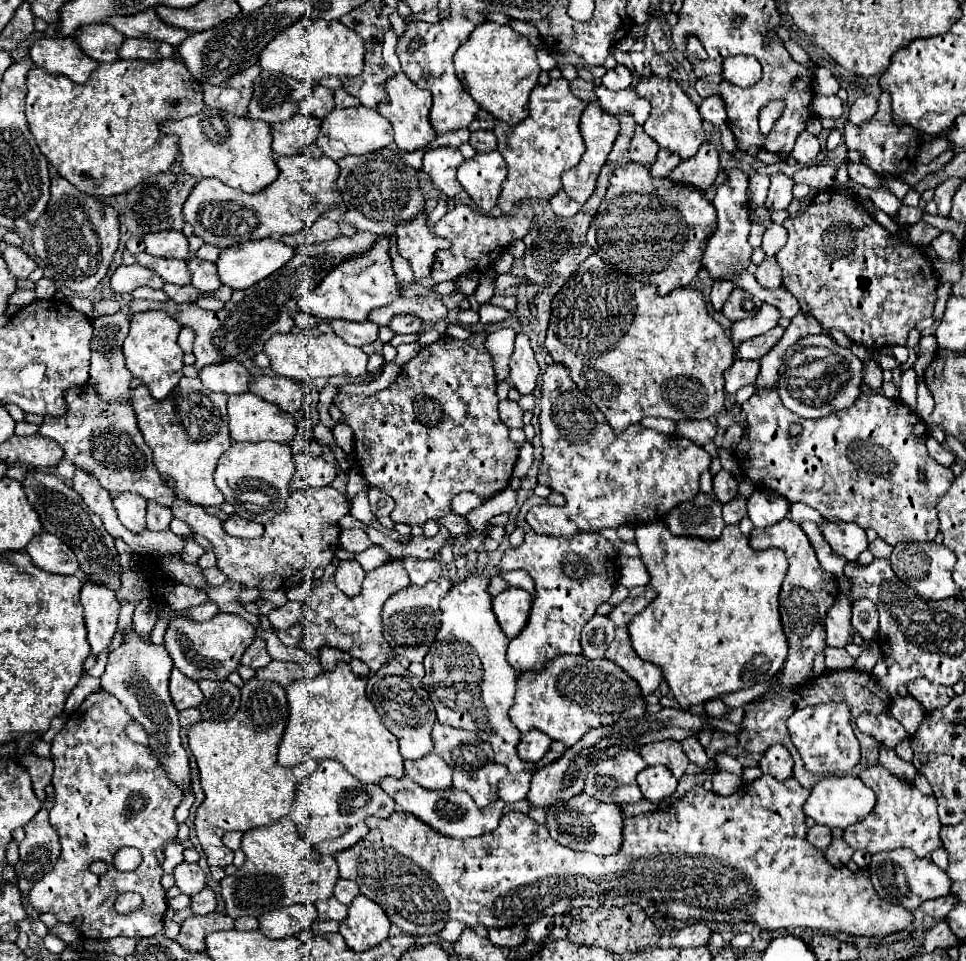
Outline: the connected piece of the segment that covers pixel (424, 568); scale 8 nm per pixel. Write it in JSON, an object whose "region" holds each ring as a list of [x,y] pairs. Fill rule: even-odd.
{"region":[[[407,556],[407,558],[401,558],[401,564],[409,572],[411,584],[417,584],[417,586],[423,586],[431,580],[437,580],[437,576],[441,576],[441,566],[435,558],[419,560],[419,558]]]}

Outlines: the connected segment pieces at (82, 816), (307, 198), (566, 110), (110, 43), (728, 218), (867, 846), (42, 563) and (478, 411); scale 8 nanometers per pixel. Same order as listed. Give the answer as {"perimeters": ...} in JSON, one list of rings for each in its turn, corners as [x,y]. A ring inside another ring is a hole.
{"perimeters":[[[[99,688],[83,700],[77,712],[67,718],[65,728],[53,738],[51,746],[51,760],[55,764],[55,800],[49,812],[49,822],[59,834],[61,854],[53,870],[33,886],[29,902],[41,912],[55,914],[61,922],[69,924],[77,920],[83,938],[143,938],[147,934],[159,934],[163,930],[163,914],[167,908],[167,900],[165,890],[159,884],[163,868],[159,866],[155,852],[165,850],[167,844],[177,838],[179,824],[175,820],[175,810],[179,808],[183,794],[169,778],[155,752],[149,746],[141,746],[127,738],[125,728],[129,722],[133,722],[133,716],[125,710],[125,706],[113,694]],[[123,846],[133,846],[143,854],[143,862],[133,872],[119,872],[113,866],[113,854]],[[95,860],[103,860],[107,864],[107,872],[103,876],[95,876],[93,872],[89,872],[89,864]],[[123,892],[139,892],[143,896],[143,906],[135,912],[119,914],[113,902]]],[[[299,152],[295,156],[279,156],[277,168],[277,180],[255,194],[229,192],[229,186],[221,184],[217,178],[203,178],[197,182],[183,204],[183,218],[193,226],[193,234],[217,248],[229,248],[259,238],[279,238],[281,234],[299,232],[313,224],[325,208],[329,210],[341,204],[339,194],[335,192],[335,180],[339,174],[335,160]]],[[[565,78],[551,80],[547,86],[535,86],[531,92],[529,118],[509,126],[507,122],[495,122],[495,136],[499,140],[497,150],[507,162],[509,176],[505,180],[503,192],[497,206],[507,214],[517,200],[523,198],[551,198],[561,190],[561,172],[575,168],[581,154],[585,152],[583,138],[579,134],[579,116],[587,102],[571,94],[569,82]]],[[[101,24],[81,26],[81,30],[77,30],[73,38],[79,44],[79,48],[85,52],[85,56],[97,62],[117,60],[117,50],[125,40],[121,32],[115,32],[111,26],[101,26]]],[[[727,168],[725,170],[729,176],[727,180],[717,188],[713,206],[717,208],[717,230],[709,238],[701,264],[709,272],[711,278],[723,278],[723,276],[739,276],[747,270],[751,262],[751,252],[753,246],[749,244],[749,230],[751,230],[751,220],[749,220],[749,198],[747,198],[747,174],[739,168]]],[[[881,764],[867,766],[859,778],[875,792],[877,804],[871,814],[865,816],[865,820],[851,824],[843,840],[853,848],[853,850],[867,850],[871,854],[883,852],[883,850],[895,850],[895,848],[911,848],[917,856],[929,858],[937,848],[943,848],[943,840],[939,836],[941,822],[937,816],[937,800],[935,796],[925,796],[921,794],[913,784],[893,776],[887,768]]],[[[43,532],[43,534],[35,536],[25,550],[33,558],[33,564],[45,572],[75,574],[79,568],[79,562],[75,558],[73,550],[69,546],[65,546],[65,542],[61,542],[53,534]]],[[[473,332],[467,340],[457,340],[457,338],[451,338],[451,336],[441,336],[441,340],[433,342],[433,344],[427,344],[423,346],[417,356],[413,360],[409,360],[403,368],[401,368],[401,374],[399,378],[385,390],[373,394],[373,396],[349,396],[349,394],[337,394],[333,404],[345,414],[345,424],[349,424],[355,432],[355,460],[359,462],[359,468],[361,468],[361,474],[363,478],[371,484],[371,486],[377,486],[381,490],[385,490],[393,500],[395,500],[395,510],[391,512],[391,520],[393,522],[401,522],[401,524],[417,524],[417,526],[423,526],[427,520],[435,520],[439,522],[441,526],[445,526],[453,536],[459,536],[459,534],[465,534],[469,532],[469,522],[465,516],[459,516],[451,510],[451,500],[455,494],[459,492],[473,492],[477,494],[479,498],[487,500],[491,498],[493,494],[501,492],[507,488],[509,480],[511,480],[511,474],[513,474],[513,466],[515,466],[515,460],[517,460],[517,454],[519,454],[519,444],[515,444],[511,438],[509,438],[509,428],[499,420],[499,414],[497,414],[497,396],[495,396],[495,388],[497,388],[497,382],[495,382],[495,362],[493,362],[493,356],[491,352],[485,348],[485,340],[487,340],[489,332]]]]}

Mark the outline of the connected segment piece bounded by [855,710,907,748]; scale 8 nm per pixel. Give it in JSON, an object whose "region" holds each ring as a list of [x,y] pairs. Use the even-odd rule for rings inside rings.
{"region":[[[881,712],[881,714],[863,714],[855,720],[857,728],[873,738],[877,738],[879,746],[889,746],[895,748],[897,742],[901,742],[907,732],[903,730],[903,726],[891,716],[891,712]]]}

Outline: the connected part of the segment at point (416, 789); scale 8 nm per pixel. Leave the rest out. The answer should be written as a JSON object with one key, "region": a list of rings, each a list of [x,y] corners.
{"region":[[[407,776],[383,778],[379,786],[395,800],[397,810],[415,814],[423,822],[431,824],[437,832],[441,832],[445,836],[451,836],[451,838],[471,838],[471,836],[481,836],[485,832],[495,830],[497,824],[499,824],[499,818],[503,816],[503,808],[505,808],[505,802],[497,800],[497,802],[493,802],[493,806],[487,806],[485,810],[479,810],[475,806],[475,802],[469,798],[469,794],[457,792],[453,788],[425,790],[419,784],[415,784],[413,780],[409,780]]]}

